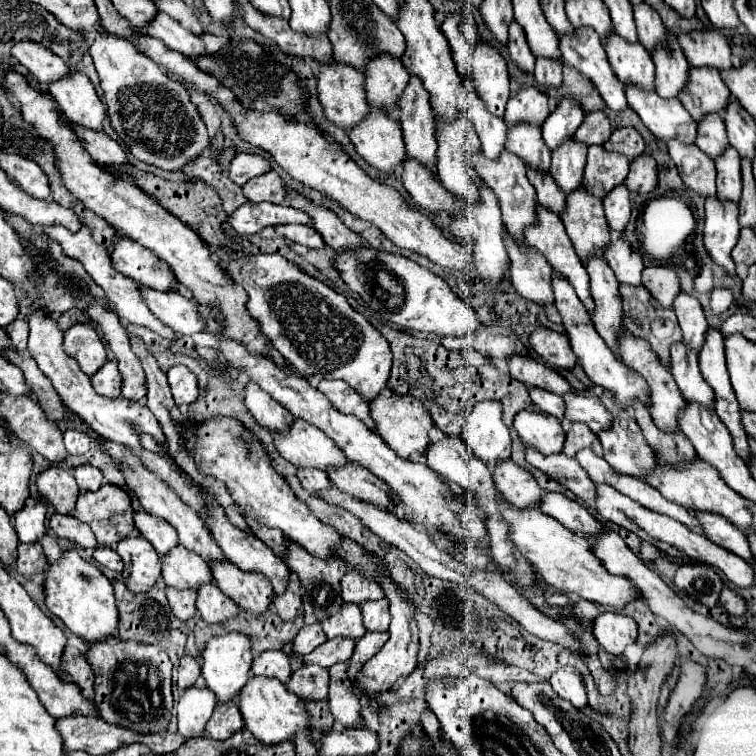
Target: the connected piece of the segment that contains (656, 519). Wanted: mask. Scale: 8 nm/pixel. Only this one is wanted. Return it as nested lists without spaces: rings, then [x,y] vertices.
[[[596,485],[596,493],[598,493],[598,499],[596,499],[596,509],[598,513],[606,519],[606,521],[612,521],[632,533],[636,533],[640,539],[646,539],[648,543],[652,543],[654,547],[658,547],[662,553],[666,553],[668,557],[676,557],[676,559],[682,559],[686,563],[706,563],[706,565],[712,565],[712,567],[718,567],[724,571],[724,575],[738,587],[752,587],[754,585],[754,571],[750,565],[746,565],[746,561],[742,561],[740,557],[734,557],[734,553],[714,545],[710,539],[706,539],[704,535],[700,533],[694,533],[690,531],[686,525],[682,525],[680,521],[676,519],[670,519],[666,515],[660,515],[660,513],[654,513],[642,505],[638,505],[636,501],[628,499],[626,495],[618,493],[614,487],[610,485]]]

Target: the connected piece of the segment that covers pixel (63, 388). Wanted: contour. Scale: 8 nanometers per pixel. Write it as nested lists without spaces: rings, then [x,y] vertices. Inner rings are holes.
[[[20,289],[16,291],[16,297],[18,297],[18,309],[20,309],[20,315],[24,315],[28,319],[28,325],[30,325],[30,337],[28,337],[28,351],[30,355],[34,357],[34,361],[38,363],[40,371],[52,381],[58,397],[62,399],[62,403],[72,409],[74,413],[78,413],[98,435],[110,439],[110,441],[116,441],[116,443],[122,443],[126,445],[134,455],[138,455],[142,459],[142,463],[146,467],[150,467],[156,475],[160,475],[164,481],[168,481],[168,485],[196,511],[196,513],[202,513],[204,511],[204,501],[198,497],[196,489],[190,487],[188,479],[184,475],[180,475],[176,471],[178,465],[166,461],[166,455],[156,455],[156,453],[150,453],[146,451],[142,445],[140,445],[140,439],[138,439],[138,433],[144,431],[144,433],[150,433],[158,445],[164,445],[162,451],[168,453],[168,443],[164,439],[164,433],[156,421],[156,417],[150,413],[150,409],[146,409],[144,403],[140,401],[128,401],[128,399],[110,399],[110,397],[102,397],[94,391],[92,383],[90,383],[90,377],[86,373],[82,373],[82,369],[78,367],[78,363],[66,355],[64,351],[64,345],[62,345],[62,331],[56,323],[54,317],[50,317],[42,307],[36,307],[26,293],[22,293]]]

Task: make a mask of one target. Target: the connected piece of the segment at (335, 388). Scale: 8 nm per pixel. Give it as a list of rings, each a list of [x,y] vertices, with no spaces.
[[[322,379],[318,385],[318,391],[322,391],[328,401],[340,411],[358,417],[362,423],[366,423],[372,431],[376,429],[372,417],[370,417],[370,407],[368,401],[364,401],[350,385],[344,381],[332,381],[332,379]]]

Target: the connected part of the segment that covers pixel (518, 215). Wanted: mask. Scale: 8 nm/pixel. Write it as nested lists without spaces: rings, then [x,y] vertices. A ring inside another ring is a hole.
[[[508,149],[502,151],[502,157],[498,157],[498,161],[488,161],[488,157],[482,157],[482,153],[474,153],[470,157],[470,163],[476,167],[476,171],[484,179],[484,183],[496,193],[500,209],[502,209],[502,219],[504,219],[508,231],[516,237],[518,243],[522,243],[524,241],[524,235],[522,235],[524,227],[532,225],[536,221],[536,215],[534,215],[536,193],[534,193],[534,187],[530,185],[530,181],[526,177],[526,167]]]

